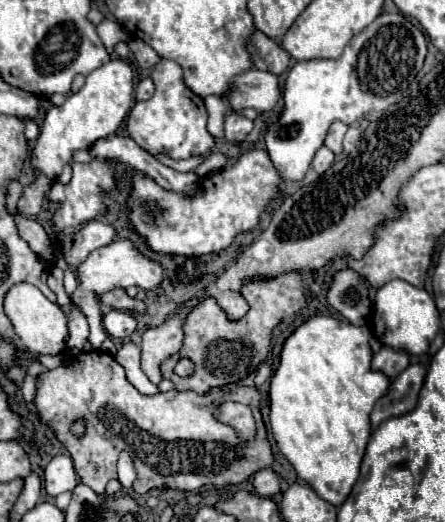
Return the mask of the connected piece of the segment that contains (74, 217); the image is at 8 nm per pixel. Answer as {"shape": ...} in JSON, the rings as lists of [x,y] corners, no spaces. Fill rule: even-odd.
{"shape":[[[93,161],[93,163],[71,163],[73,167],[73,179],[69,185],[61,185],[59,181],[53,183],[49,191],[49,201],[59,203],[59,209],[53,215],[53,223],[59,233],[73,233],[75,229],[81,229],[87,221],[97,217],[99,213],[105,213],[107,207],[101,201],[101,195],[115,185],[113,173],[107,163]]]}

